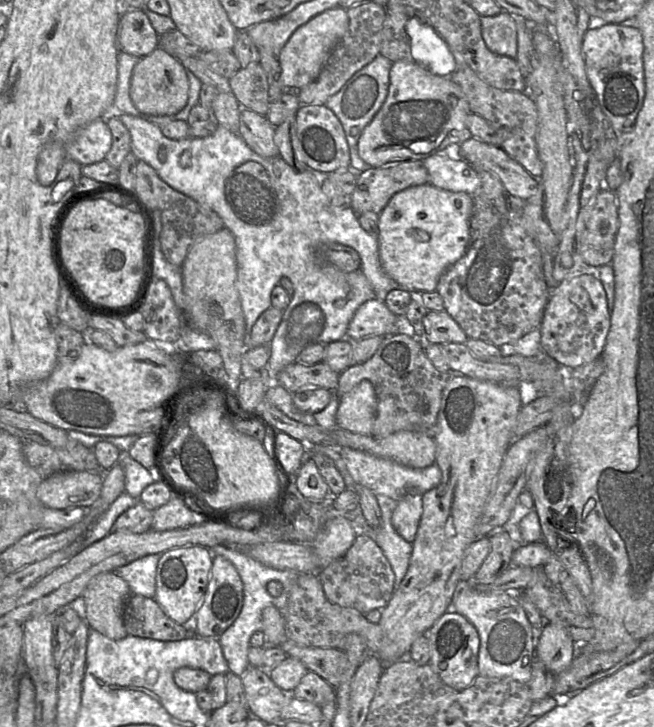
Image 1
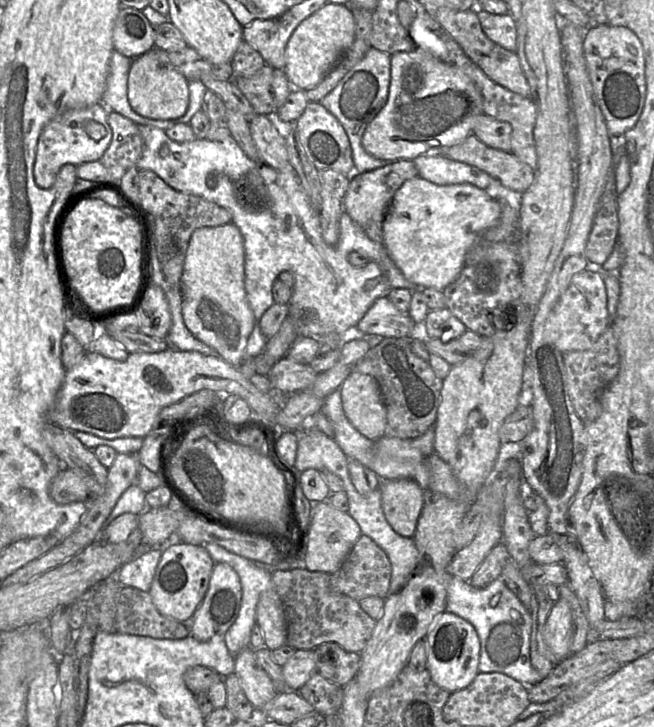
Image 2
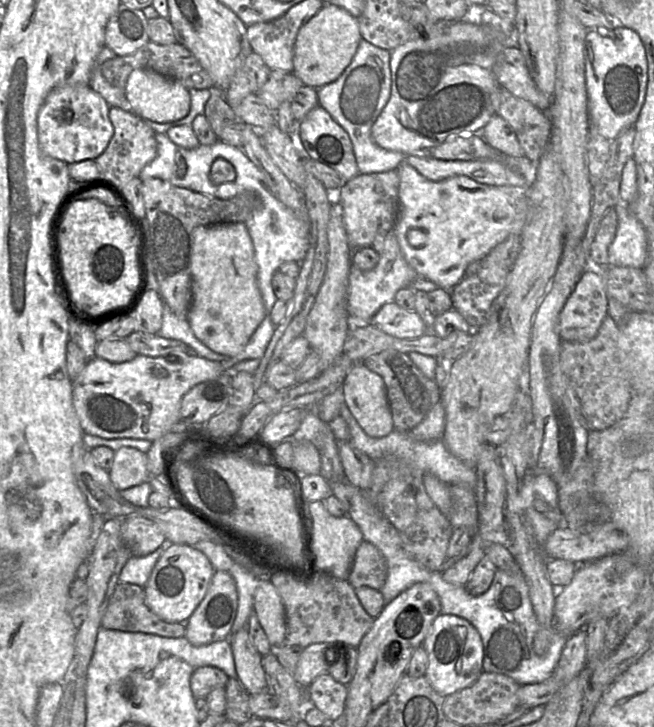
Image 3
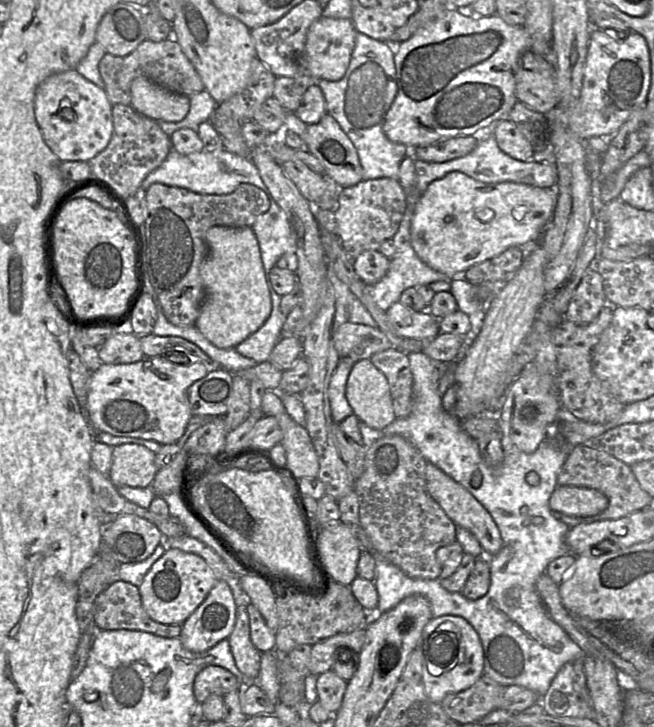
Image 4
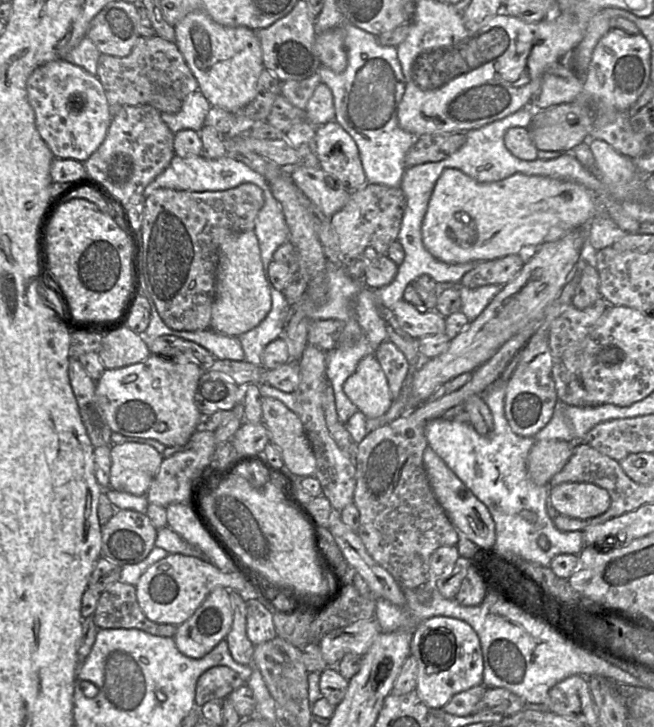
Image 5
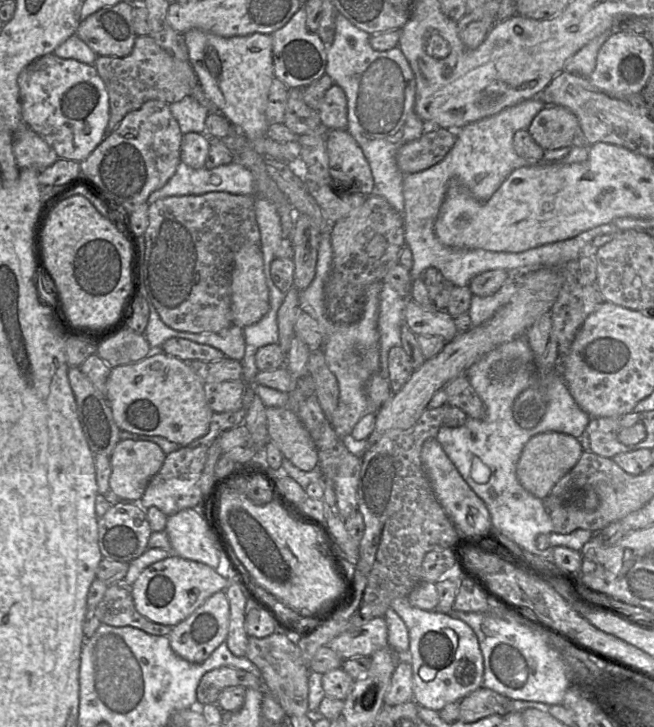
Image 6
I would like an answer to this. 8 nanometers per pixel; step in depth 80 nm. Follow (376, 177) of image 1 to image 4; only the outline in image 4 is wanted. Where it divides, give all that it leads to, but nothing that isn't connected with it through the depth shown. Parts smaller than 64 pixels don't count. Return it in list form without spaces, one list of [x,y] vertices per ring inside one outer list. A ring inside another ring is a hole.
[[[362,179],[358,184],[341,189],[337,210],[333,213],[333,226],[344,250],[354,261],[365,250],[378,250],[381,244],[394,237],[407,208],[407,195],[398,179]]]

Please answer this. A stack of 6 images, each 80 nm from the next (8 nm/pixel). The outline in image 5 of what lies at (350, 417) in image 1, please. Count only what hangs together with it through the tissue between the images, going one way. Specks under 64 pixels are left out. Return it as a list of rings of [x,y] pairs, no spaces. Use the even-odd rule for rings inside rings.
[[[374,355],[365,356],[346,380],[344,393],[366,418],[379,418],[391,407],[387,378]]]

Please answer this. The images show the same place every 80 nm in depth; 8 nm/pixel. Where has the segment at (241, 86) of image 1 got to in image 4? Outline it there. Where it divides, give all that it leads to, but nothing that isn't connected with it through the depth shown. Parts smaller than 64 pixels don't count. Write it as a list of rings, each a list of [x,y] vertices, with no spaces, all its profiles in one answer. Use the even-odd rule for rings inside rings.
[[[310,74],[297,77],[276,77],[272,97],[275,97],[287,111],[295,112],[302,98],[317,80]]]

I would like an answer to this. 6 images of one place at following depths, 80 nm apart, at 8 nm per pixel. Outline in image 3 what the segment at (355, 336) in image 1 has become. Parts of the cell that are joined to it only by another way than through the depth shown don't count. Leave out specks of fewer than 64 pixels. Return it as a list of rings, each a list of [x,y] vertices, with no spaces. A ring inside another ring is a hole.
[[[392,302],[383,305],[369,321],[381,331],[402,339],[418,338],[429,332],[429,319]]]

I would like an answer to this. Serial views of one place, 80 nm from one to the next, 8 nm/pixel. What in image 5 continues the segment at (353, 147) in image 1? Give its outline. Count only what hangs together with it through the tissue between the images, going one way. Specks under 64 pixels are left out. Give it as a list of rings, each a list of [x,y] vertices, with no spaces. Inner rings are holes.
[[[344,21],[341,25],[345,30],[346,68],[344,71],[336,73],[330,68],[321,65],[318,70],[321,82],[326,84],[332,91],[335,121],[355,141],[368,183],[400,187],[406,169],[405,156],[418,137],[403,130],[398,123],[398,106],[405,93],[405,79],[397,56],[397,49],[395,46],[381,45],[377,36],[347,21]]]

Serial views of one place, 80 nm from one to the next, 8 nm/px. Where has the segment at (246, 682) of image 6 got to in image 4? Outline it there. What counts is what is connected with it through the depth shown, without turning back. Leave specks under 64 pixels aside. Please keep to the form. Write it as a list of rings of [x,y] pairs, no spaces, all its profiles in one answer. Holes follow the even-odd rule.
[[[207,666],[194,679],[193,693],[196,701],[202,704],[211,695],[224,696],[235,689],[240,689],[239,680],[220,666]]]

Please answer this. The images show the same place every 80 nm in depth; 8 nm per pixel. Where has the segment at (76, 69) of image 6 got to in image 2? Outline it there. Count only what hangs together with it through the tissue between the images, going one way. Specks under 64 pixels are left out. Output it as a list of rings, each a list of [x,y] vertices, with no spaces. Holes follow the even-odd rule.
[[[102,102],[87,108],[70,109],[43,128],[36,147],[33,170],[35,183],[39,187],[50,188],[65,164],[78,166],[101,159],[112,139],[112,130],[107,122],[109,111]]]

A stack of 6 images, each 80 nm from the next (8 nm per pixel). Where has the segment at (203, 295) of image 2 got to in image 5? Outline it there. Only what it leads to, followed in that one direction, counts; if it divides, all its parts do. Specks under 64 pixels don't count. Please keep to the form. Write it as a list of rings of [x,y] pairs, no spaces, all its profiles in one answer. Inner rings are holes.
[[[221,227],[212,229],[212,237],[218,245],[219,262],[209,329],[239,337],[258,326],[272,308],[258,239],[254,231],[234,232]]]

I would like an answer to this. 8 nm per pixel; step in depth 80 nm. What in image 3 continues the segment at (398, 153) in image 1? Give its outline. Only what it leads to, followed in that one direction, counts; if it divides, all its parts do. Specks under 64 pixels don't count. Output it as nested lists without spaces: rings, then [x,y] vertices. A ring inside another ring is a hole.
[[[457,20],[451,22],[443,29],[443,33],[434,38],[418,38],[408,41],[402,45],[399,45],[391,51],[390,68],[392,77],[392,89],[390,98],[376,119],[371,129],[371,135],[374,142],[391,151],[401,152],[405,155],[411,155],[421,150],[427,150],[442,144],[449,136],[464,136],[472,135],[480,129],[483,129],[487,125],[492,116],[496,114],[496,110],[499,104],[499,84],[493,73],[493,66],[496,61],[498,52],[503,47],[502,42],[496,37],[490,37],[485,32],[482,25],[466,22],[463,20]]]

